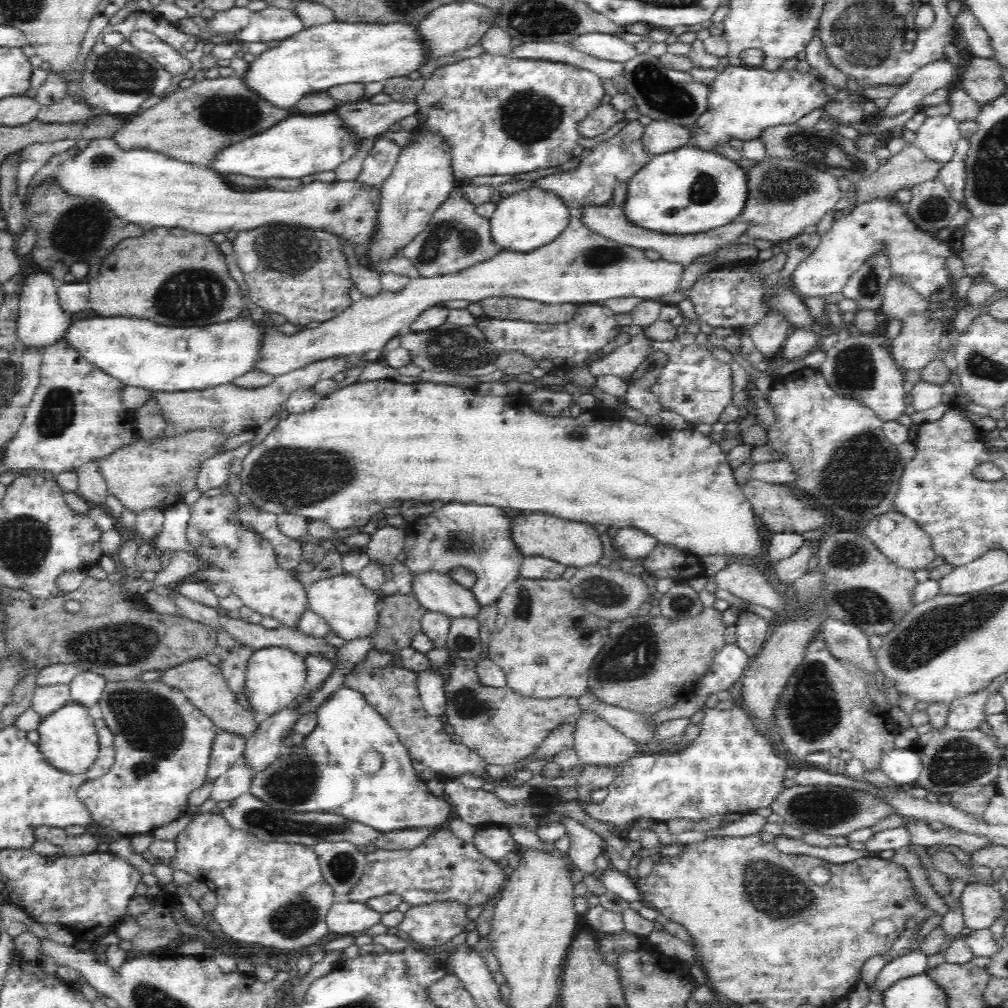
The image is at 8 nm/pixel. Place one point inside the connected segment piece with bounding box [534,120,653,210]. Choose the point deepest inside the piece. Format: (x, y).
(613, 162)

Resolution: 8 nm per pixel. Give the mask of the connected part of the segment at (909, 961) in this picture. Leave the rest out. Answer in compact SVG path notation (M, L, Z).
M907 950L903 956L896 960L888 961L883 966L883 970L877 977L873 988L886 991L891 985L894 985L898 980L919 976L926 972L928 957L926 952L922 950Z

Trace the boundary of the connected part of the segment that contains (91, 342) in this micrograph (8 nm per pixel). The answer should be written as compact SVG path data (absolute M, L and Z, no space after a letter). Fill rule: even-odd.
M96 316L72 320L64 339L86 360L126 387L143 388L157 393L204 390L233 382L238 376L254 371L264 342L264 329L250 317L215 322L203 327L160 326L146 318L102 318Z

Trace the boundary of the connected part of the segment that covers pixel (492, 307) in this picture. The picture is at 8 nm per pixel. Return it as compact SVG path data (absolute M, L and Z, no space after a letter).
M488 297L478 302L486 316L507 321L546 323L568 322L574 318L577 305L549 305L516 297Z

